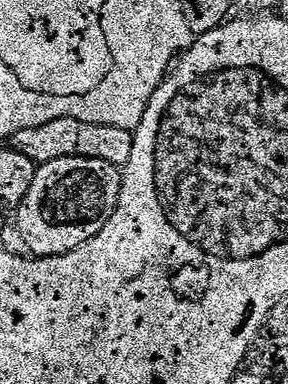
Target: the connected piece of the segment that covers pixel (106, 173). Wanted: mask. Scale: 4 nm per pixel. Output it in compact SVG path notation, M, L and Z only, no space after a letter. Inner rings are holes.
M60 157L56 161L41 164L36 181L32 181L32 189L28 189L28 197L24 197L24 201L16 208L18 231L26 242L25 250L34 257L52 257L74 251L80 245L92 241L92 237L96 237L96 233L108 225L108 217L112 217L116 209L121 188L122 171L108 161L88 157Z

